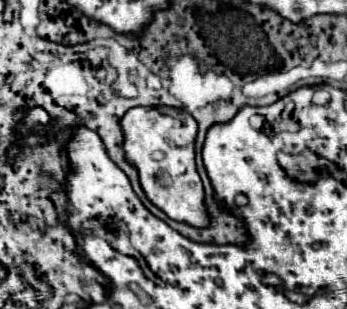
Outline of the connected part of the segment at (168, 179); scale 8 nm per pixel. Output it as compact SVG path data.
M132 107L120 119L126 161L136 167L144 195L170 219L194 227L206 227L204 189L194 163L194 137L198 125L186 109L174 107Z

